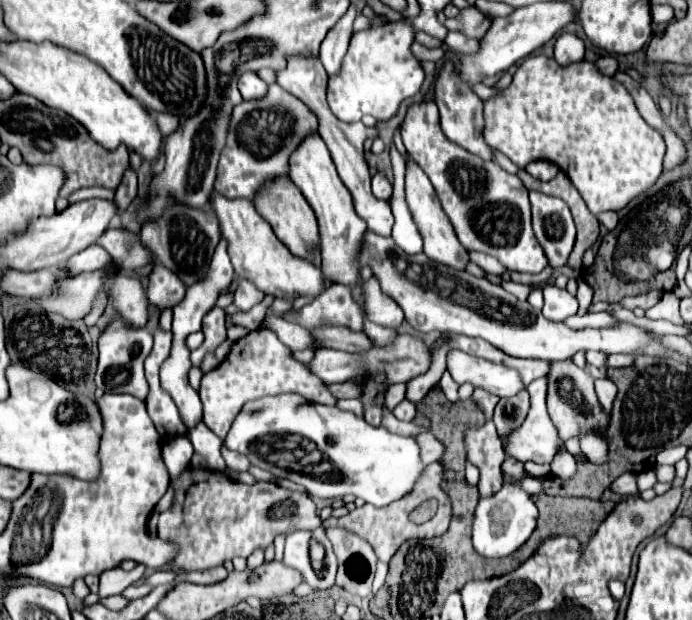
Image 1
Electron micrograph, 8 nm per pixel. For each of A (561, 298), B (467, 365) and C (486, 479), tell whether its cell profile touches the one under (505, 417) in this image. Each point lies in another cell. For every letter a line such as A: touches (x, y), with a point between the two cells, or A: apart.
A: apart
B: touches (514, 394)
C: touches (496, 429)

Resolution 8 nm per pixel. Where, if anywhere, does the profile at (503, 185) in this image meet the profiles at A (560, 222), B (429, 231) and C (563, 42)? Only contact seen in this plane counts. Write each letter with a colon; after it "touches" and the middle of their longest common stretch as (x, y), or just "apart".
A: touches (535, 236)
B: touches (439, 202)
C: apart

